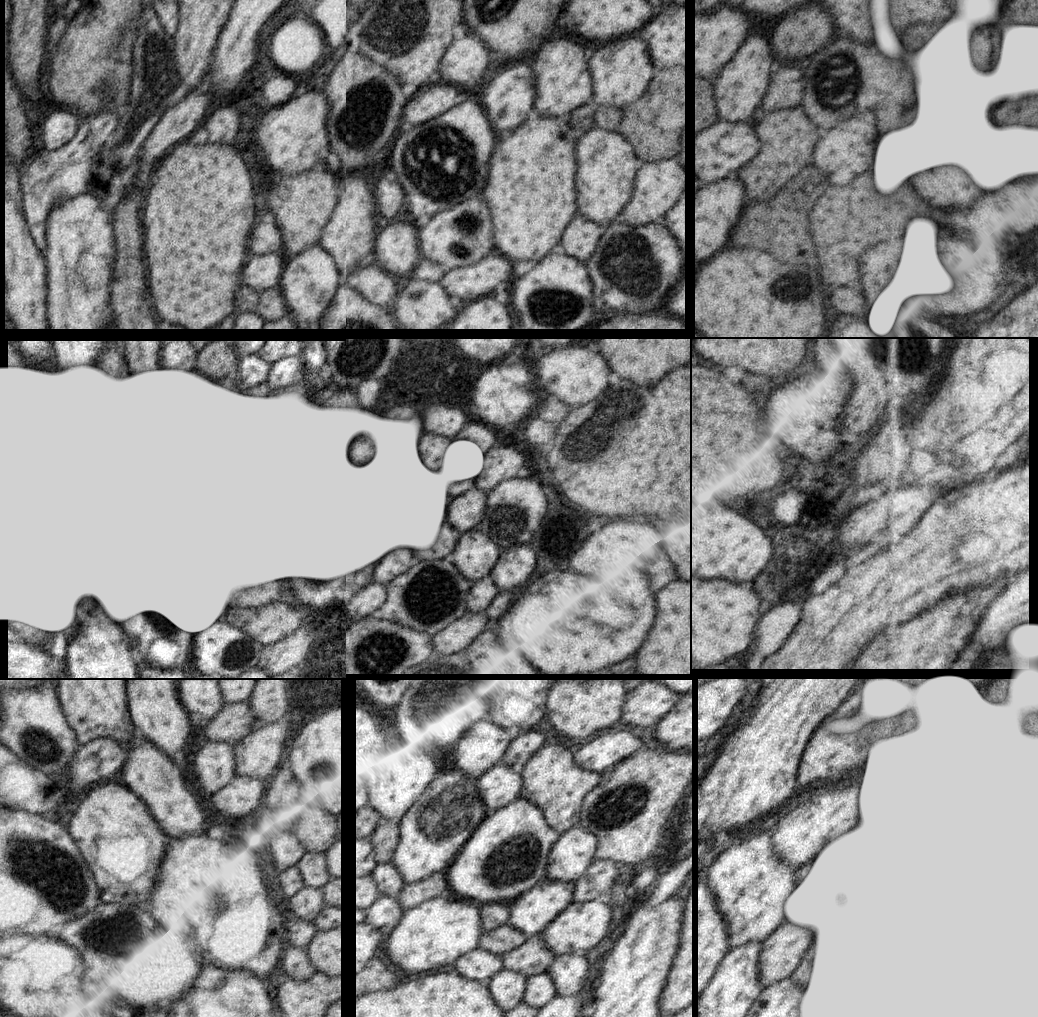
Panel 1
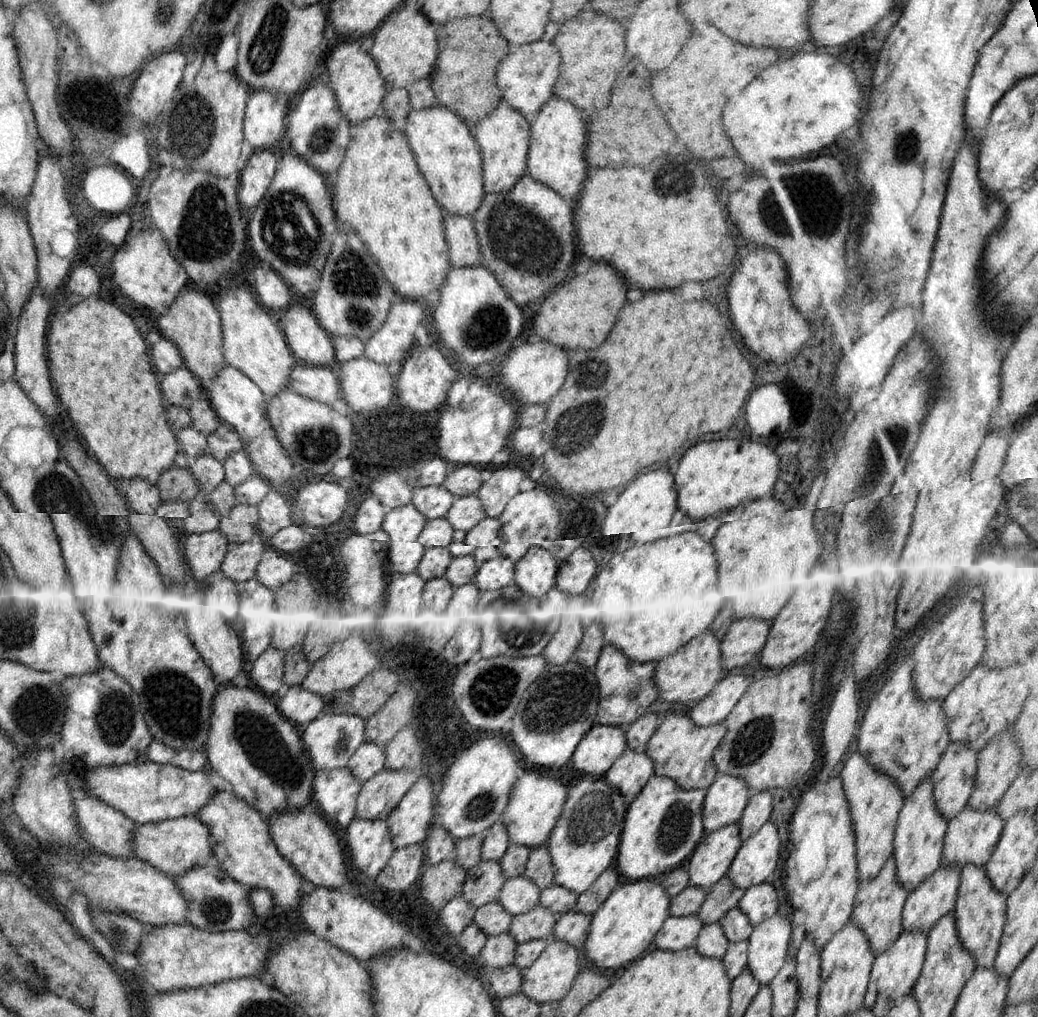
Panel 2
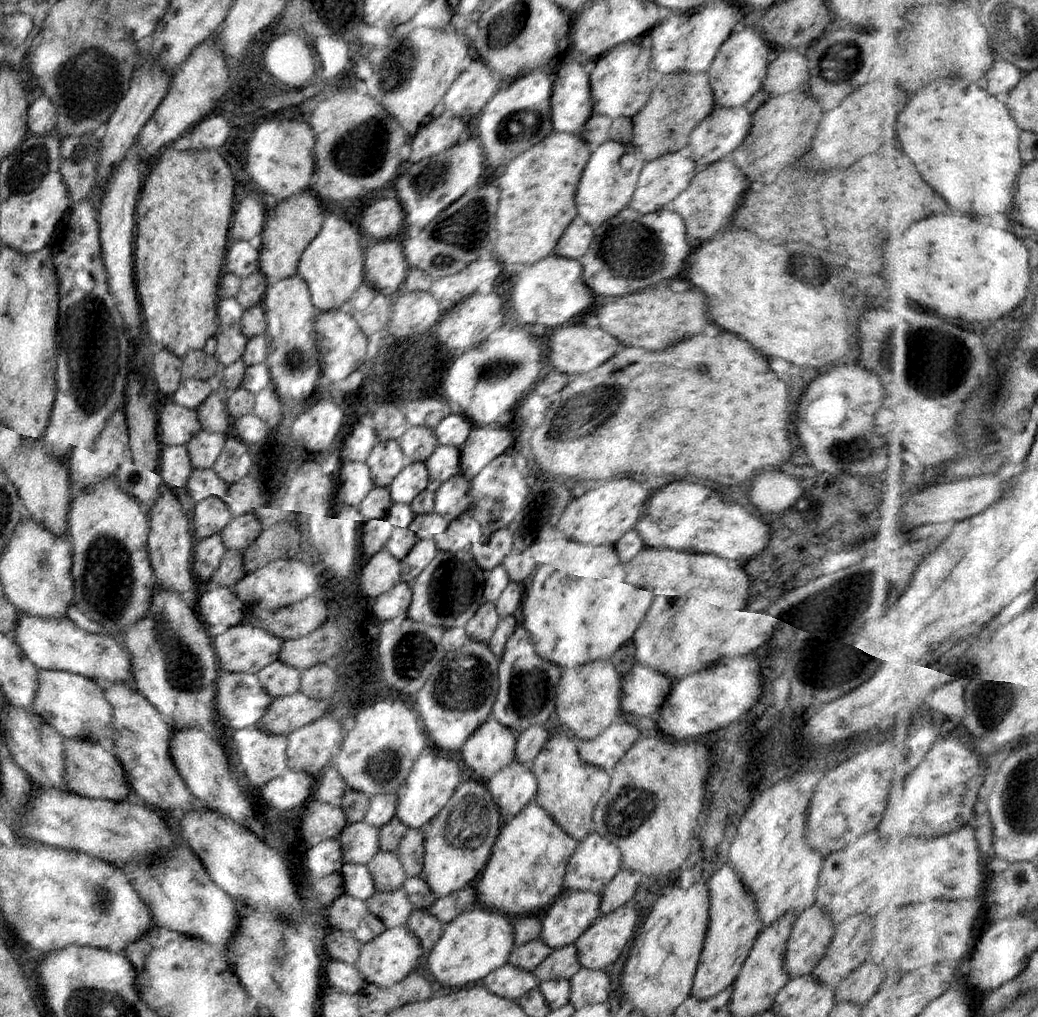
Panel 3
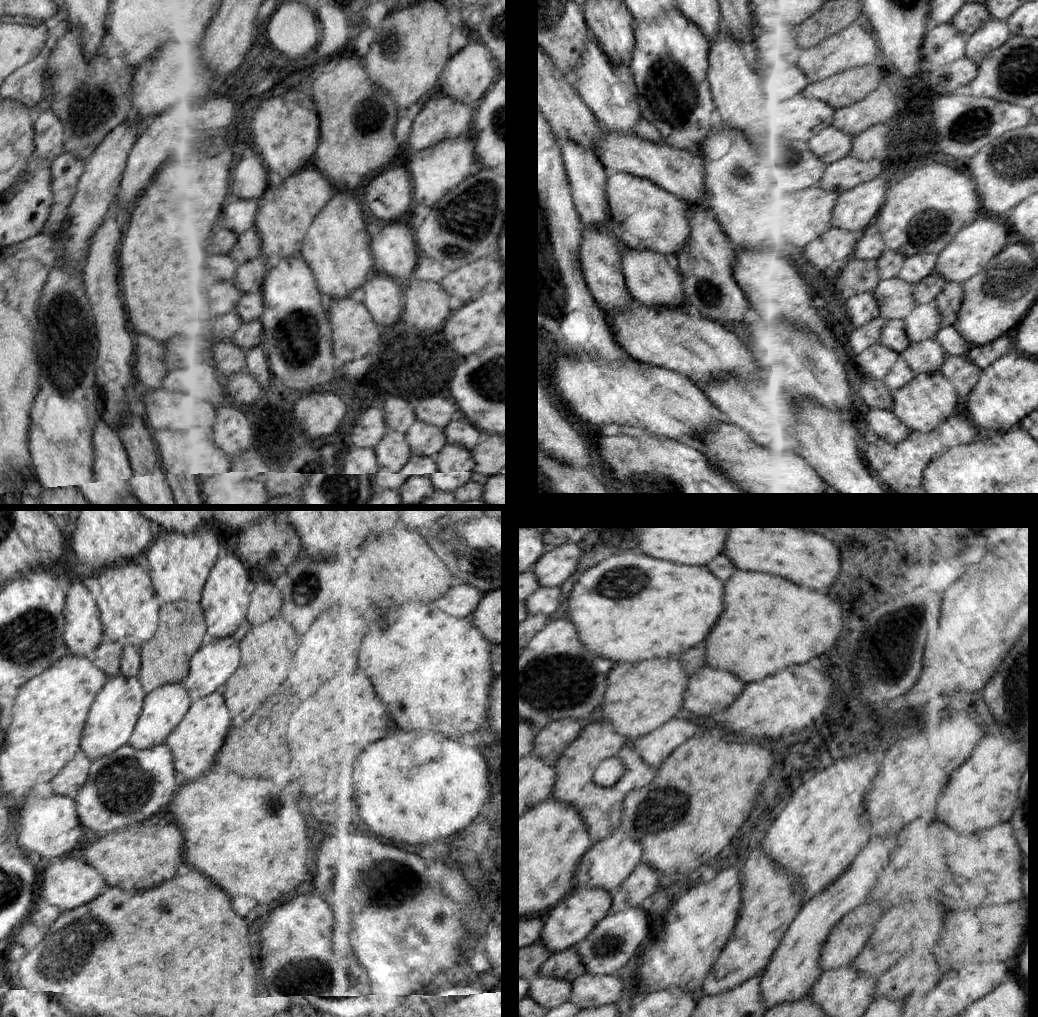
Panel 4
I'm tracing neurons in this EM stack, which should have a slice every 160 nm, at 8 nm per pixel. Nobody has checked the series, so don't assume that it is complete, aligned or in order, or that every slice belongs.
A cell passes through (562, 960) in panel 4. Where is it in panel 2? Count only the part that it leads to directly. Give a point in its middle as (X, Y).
(724, 897)

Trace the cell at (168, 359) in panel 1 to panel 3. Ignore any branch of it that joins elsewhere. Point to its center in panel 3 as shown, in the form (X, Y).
(167, 369)

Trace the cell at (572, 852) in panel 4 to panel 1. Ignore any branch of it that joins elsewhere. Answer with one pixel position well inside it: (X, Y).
(507, 854)

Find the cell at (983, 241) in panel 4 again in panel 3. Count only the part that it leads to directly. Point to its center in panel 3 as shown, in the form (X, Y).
(428, 788)

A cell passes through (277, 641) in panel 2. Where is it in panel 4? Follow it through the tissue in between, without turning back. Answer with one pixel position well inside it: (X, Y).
(244, 498)

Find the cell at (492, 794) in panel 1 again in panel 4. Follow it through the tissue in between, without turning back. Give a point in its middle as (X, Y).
(530, 781)

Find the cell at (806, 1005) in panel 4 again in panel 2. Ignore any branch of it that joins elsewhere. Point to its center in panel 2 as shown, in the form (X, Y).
(934, 898)

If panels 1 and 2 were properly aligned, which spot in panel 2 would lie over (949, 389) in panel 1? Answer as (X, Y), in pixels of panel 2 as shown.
(854, 226)

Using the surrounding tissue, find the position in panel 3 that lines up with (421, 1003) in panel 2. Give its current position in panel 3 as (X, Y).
(249, 926)

